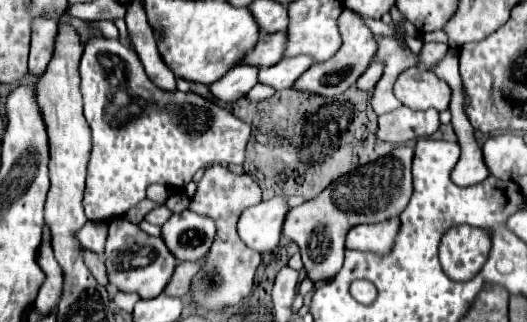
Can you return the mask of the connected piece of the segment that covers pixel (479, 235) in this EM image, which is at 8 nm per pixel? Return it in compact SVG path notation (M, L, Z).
M452 226L452 230L446 230L440 242L440 264L450 280L468 282L482 270L488 252L490 252L490 230L478 230L476 226Z

